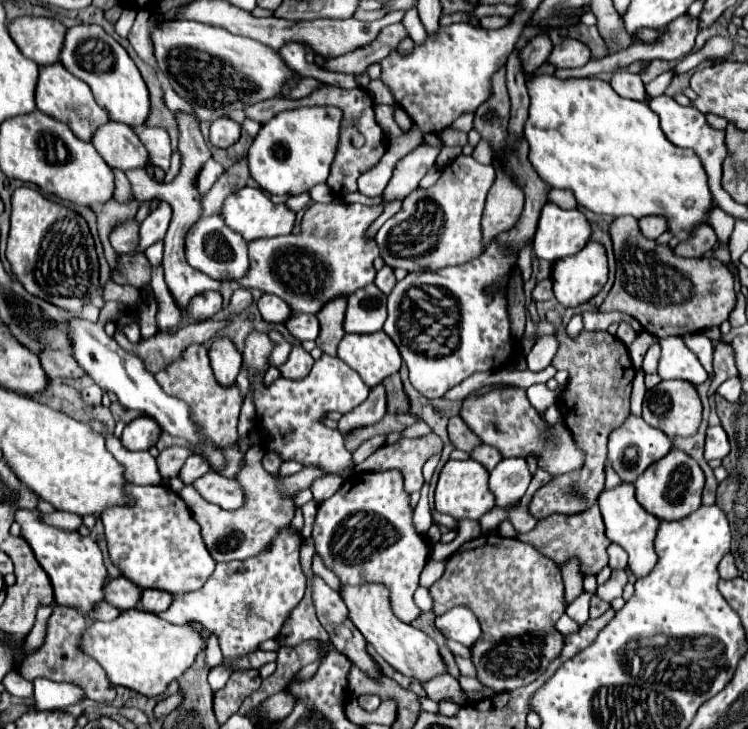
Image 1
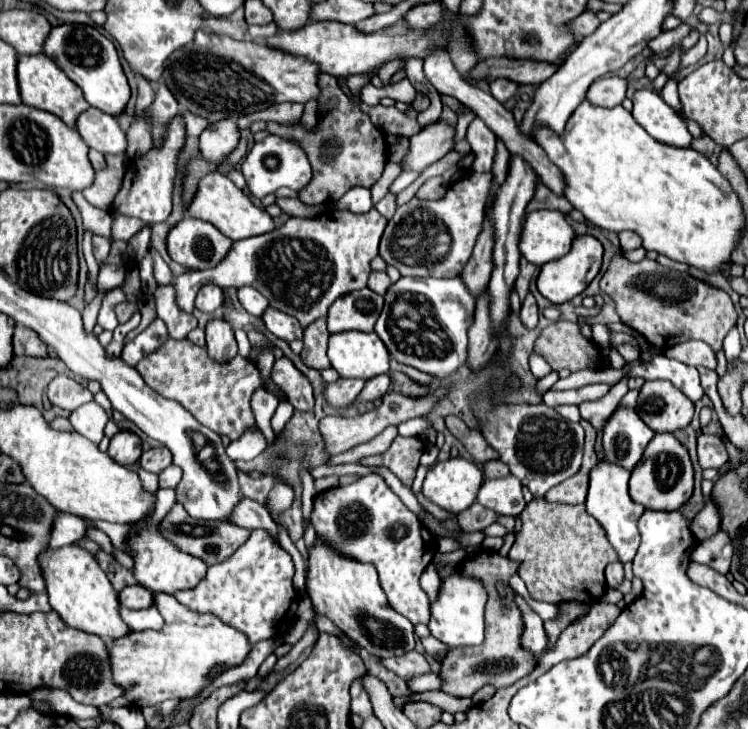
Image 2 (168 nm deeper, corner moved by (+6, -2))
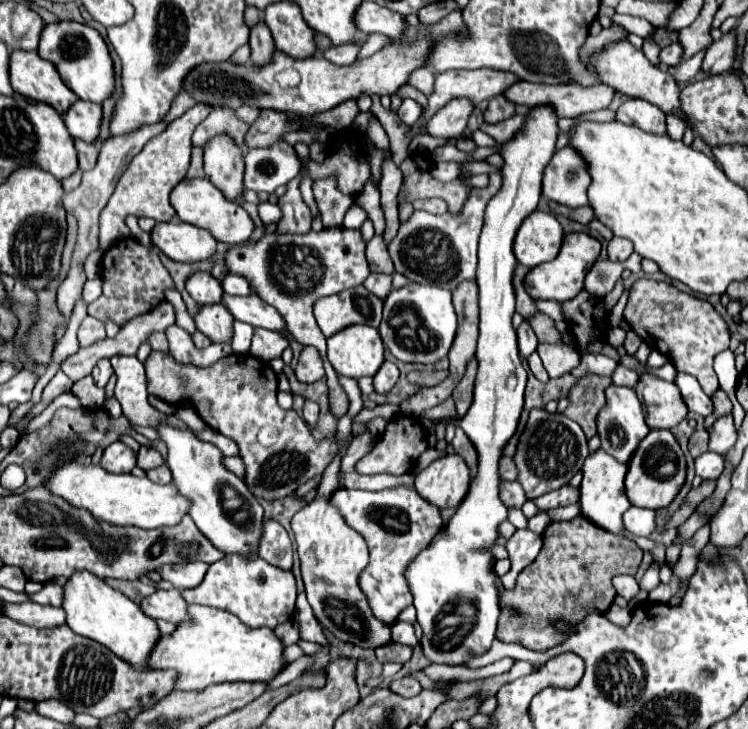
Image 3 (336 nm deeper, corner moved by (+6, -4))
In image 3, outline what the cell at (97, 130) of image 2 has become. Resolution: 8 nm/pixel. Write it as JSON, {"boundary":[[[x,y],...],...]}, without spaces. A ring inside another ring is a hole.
{"boundary":[[[76,101],[64,115],[64,123],[74,139],[96,143],[102,127],[102,107],[90,101]]]}

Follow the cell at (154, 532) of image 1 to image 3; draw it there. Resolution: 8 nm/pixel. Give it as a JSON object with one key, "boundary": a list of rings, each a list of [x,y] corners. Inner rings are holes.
{"boundary":[[[184,561],[176,565],[162,565],[158,571],[160,577],[172,583],[176,589],[192,589],[198,587],[208,571],[208,565],[202,561]]]}

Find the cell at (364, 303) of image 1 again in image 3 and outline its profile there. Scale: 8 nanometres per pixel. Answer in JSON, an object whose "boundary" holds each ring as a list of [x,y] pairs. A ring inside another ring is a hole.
{"boundary":[[[360,285],[320,299],[314,305],[314,315],[326,337],[332,337],[334,333],[356,323],[378,327],[382,321],[382,299],[368,293]]]}

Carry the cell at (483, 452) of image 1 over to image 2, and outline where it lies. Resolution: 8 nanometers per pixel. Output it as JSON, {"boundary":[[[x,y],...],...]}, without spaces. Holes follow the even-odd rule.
{"boundary":[[[496,461],[496,463],[486,463],[484,465],[484,473],[486,473],[486,479],[498,479],[498,477],[510,475],[510,469],[508,469],[506,463]]]}

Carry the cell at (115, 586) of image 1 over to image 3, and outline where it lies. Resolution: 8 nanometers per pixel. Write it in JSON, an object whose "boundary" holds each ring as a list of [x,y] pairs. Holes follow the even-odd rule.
{"boundary":[[[178,589],[154,591],[152,595],[142,599],[140,609],[152,619],[164,619],[170,623],[180,623],[180,621],[188,619],[186,603]]]}

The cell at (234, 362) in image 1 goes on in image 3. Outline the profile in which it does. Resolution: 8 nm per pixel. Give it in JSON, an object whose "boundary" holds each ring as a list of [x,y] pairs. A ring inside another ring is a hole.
{"boundary":[[[206,305],[200,307],[196,315],[196,329],[200,329],[212,343],[230,343],[234,329],[234,317],[224,309],[224,305]]]}

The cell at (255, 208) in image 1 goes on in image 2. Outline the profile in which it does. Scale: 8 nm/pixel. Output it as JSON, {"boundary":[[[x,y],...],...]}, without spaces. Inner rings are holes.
{"boundary":[[[216,171],[204,175],[204,179],[198,181],[196,193],[194,193],[192,201],[188,203],[186,213],[190,217],[212,223],[232,241],[246,239],[246,237],[252,237],[252,235],[262,235],[262,233],[268,233],[268,231],[274,229],[272,217],[264,209],[258,209],[256,205],[252,205],[252,201],[246,197],[244,191],[240,191],[226,175],[216,173]]]}

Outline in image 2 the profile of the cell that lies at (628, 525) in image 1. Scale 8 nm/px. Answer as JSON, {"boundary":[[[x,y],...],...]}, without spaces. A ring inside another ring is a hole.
{"boundary":[[[604,459],[590,471],[588,497],[586,497],[586,511],[606,529],[608,541],[616,549],[622,563],[632,561],[636,551],[638,551],[640,533],[638,533],[638,527],[636,527],[636,519],[640,519],[640,515],[644,513],[644,507],[634,503],[628,495],[628,479],[630,479],[628,469],[618,467],[616,463],[610,463],[610,461]]]}

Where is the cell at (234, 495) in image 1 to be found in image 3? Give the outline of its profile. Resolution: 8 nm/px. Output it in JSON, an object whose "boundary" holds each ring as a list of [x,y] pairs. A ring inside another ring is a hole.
{"boundary":[[[264,519],[264,535],[260,539],[258,555],[276,567],[292,567],[292,543],[286,529],[278,521]]]}

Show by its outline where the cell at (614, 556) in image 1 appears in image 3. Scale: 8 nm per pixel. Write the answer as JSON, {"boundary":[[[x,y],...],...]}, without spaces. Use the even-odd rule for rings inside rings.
{"boundary":[[[616,575],[616,577],[612,579],[612,585],[614,585],[616,593],[622,595],[626,601],[632,599],[632,597],[640,591],[640,589],[638,589],[638,583],[636,583],[636,579],[634,579],[632,575]]]}

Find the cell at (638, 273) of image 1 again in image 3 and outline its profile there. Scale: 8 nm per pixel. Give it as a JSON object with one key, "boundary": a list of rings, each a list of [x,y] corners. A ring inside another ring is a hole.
{"boundary":[[[642,277],[630,287],[624,319],[642,341],[670,357],[678,371],[694,375],[708,395],[718,389],[718,377],[712,363],[720,351],[728,349],[730,327],[708,301],[682,293],[664,281]]]}

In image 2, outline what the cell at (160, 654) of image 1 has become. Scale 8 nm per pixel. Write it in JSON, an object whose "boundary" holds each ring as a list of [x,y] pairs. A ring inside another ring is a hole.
{"boundary":[[[155,593],[154,606],[164,617],[164,626],[161,630],[134,631],[134,633],[126,635],[124,639],[116,639],[116,641],[108,643],[114,679],[116,679],[116,683],[120,683],[126,689],[126,699],[134,707],[158,705],[166,699],[188,699],[188,697],[200,693],[208,685],[210,673],[216,667],[222,667],[220,671],[228,671],[232,667],[238,667],[246,661],[246,657],[252,651],[252,643],[248,641],[248,637],[242,631],[222,623],[212,613],[190,611],[188,607],[180,604],[173,595]]]}

